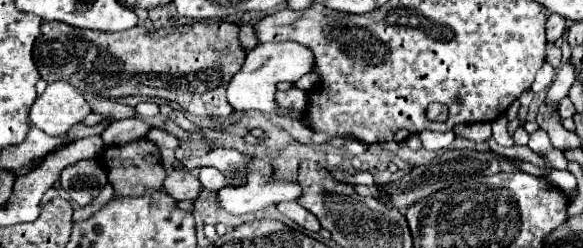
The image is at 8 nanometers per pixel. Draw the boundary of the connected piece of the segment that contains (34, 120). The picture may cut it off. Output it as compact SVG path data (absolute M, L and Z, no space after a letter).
M66 81L50 83L30 107L30 123L52 137L66 135L76 123L82 123L86 115L90 115L90 105L82 93Z

